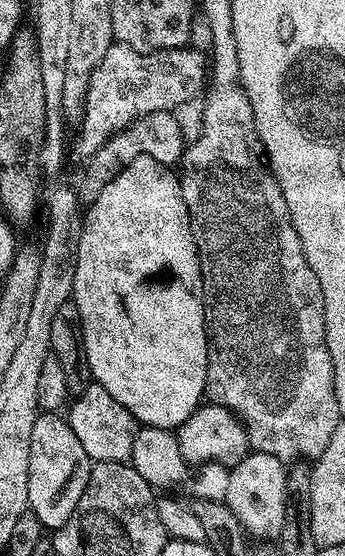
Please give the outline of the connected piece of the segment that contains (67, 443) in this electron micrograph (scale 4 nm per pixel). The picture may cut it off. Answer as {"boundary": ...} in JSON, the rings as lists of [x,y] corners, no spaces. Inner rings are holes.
{"boundary":[[[44,412],[37,416],[34,430],[30,430],[30,470],[28,471],[28,507],[40,519],[45,529],[55,530],[61,528],[72,516],[78,498],[82,498],[84,488],[88,485],[90,470],[94,461],[82,450],[82,442],[70,430],[67,419],[54,412]]]}

